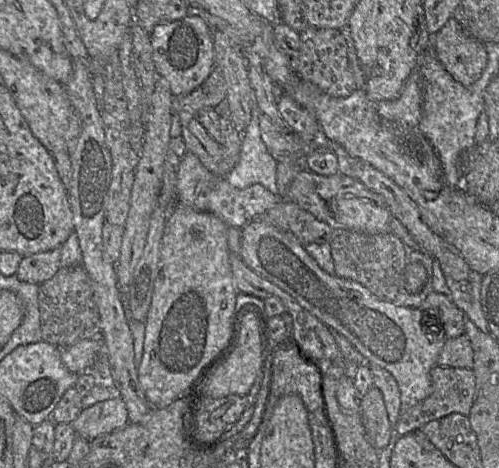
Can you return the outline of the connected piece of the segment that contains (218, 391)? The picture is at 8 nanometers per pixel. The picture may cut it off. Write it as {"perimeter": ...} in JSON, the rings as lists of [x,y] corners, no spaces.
{"perimeter":[[[242,305],[240,337],[238,344],[230,357],[217,367],[207,378],[199,392],[199,398],[224,398],[229,395],[249,395],[259,374],[263,361],[263,343],[261,326],[258,317],[253,313],[252,305]]]}

